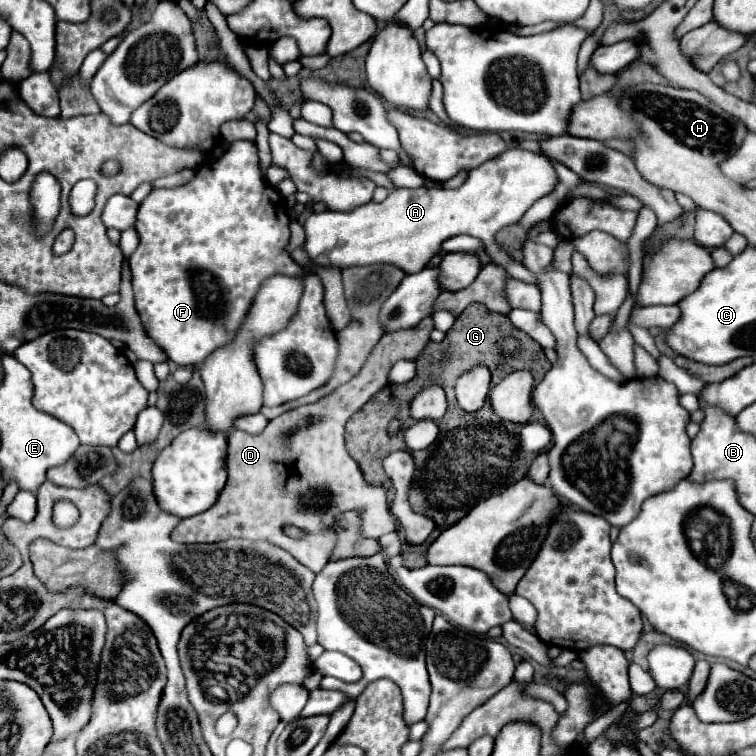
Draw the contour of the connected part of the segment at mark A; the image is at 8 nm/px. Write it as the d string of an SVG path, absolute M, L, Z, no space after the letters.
M508 149L502 155L482 163L480 167L472 169L468 173L468 179L464 181L462 187L448 191L448 189L396 189L392 191L382 203L366 203L354 211L348 213L338 213L338 211L322 211L322 213L312 213L306 223L306 243L304 243L304 251L306 257L310 259L310 263L314 267L354 267L354 265L374 265L374 263L394 263L396 267L400 267L406 273L418 273L422 271L432 255L436 255L440 251L440 245L456 235L472 235L482 239L482 243L488 249L488 255L502 265L510 277L538 285L538 279L534 273L528 273L528 269L524 269L518 263L508 263L508 257L500 253L498 245L492 245L494 235L512 223L518 223L522 219L522 215L532 207L534 201L538 201L540 197L548 195L558 183L558 175L556 169L552 165L550 159L546 159L540 153L532 153L532 151L518 151L518 149Z

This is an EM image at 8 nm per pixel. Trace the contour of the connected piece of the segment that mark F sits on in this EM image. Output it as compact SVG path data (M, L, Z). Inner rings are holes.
M252 141L232 143L220 159L202 163L196 171L198 175L194 175L190 183L172 189L156 189L144 199L134 225L140 243L128 259L136 311L142 325L168 359L180 367L200 367L214 349L234 339L264 279L278 269L286 275L304 271L284 251L284 245L290 239L286 197L262 177L258 149Z

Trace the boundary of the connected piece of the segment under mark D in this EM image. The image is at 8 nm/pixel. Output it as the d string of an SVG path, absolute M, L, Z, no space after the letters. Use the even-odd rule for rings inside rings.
M426 317L416 327L386 333L380 339L380 343L374 347L372 355L368 357L366 367L362 367L362 371L352 381L338 387L328 397L324 397L324 399L320 399L312 405L296 407L296 409L272 419L260 435L248 435L248 433L236 431L236 429L230 431L230 435L228 435L228 481L226 481L226 487L222 489L218 501L208 511L182 519L182 523L172 533L172 541L216 543L216 541L226 541L226 539L232 539L232 537L250 539L250 541L268 539L270 543L290 551L302 565L310 567L314 573L318 573L318 571L324 569L324 565L332 557L332 549L334 549L334 543L336 543L334 523L336 523L336 517L340 513L352 511L352 509L362 511L362 525L364 525L362 533L364 533L364 537L378 539L378 537L394 531L396 519L390 513L390 507L388 507L388 501L386 501L386 489L370 485L364 479L358 463L348 455L346 445L344 445L344 425L374 393L378 393L388 383L388 373L390 373L390 369L396 361L400 361L400 359L416 361L422 355L426 345L430 343L430 331L432 329L434 329L434 321L432 321L432 317ZM282 435L290 435L288 445L282 443ZM286 525L294 525L298 529L302 529L304 537L302 539L288 537L286 533L282 533L282 529Z

